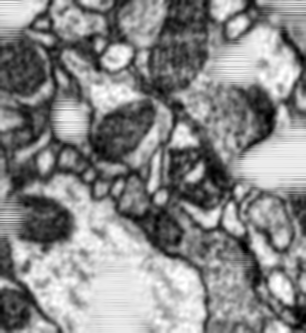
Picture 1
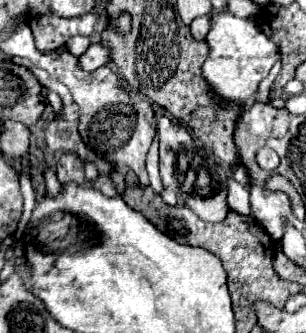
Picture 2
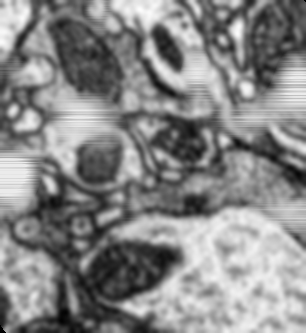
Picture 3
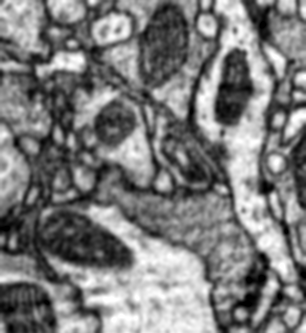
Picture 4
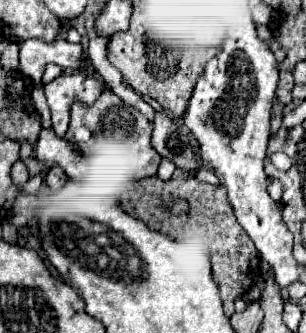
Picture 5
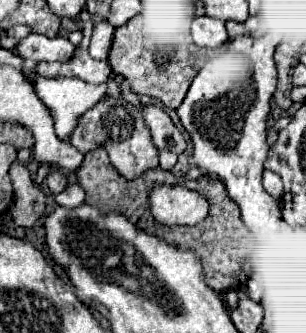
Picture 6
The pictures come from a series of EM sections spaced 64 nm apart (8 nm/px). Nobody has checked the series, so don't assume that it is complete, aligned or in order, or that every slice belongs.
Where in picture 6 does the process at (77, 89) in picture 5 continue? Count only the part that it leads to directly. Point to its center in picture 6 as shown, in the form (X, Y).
(69, 98)

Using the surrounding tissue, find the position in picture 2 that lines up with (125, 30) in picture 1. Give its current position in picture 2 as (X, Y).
(109, 29)

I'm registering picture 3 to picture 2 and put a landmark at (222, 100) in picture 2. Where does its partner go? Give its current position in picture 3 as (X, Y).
(178, 68)

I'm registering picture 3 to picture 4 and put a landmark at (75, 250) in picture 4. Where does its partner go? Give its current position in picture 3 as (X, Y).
(141, 278)

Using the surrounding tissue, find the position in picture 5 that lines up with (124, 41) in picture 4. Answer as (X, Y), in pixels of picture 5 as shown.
(124, 35)

